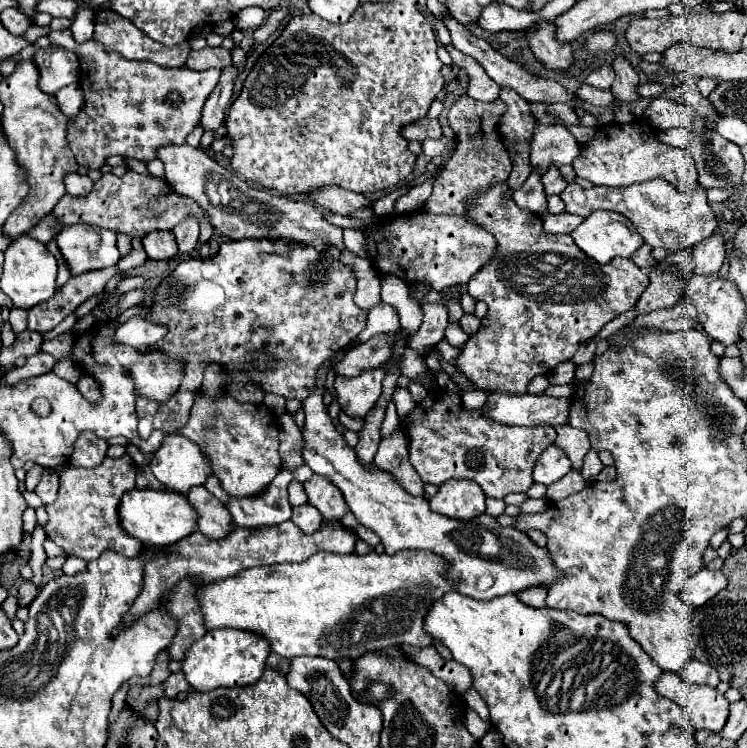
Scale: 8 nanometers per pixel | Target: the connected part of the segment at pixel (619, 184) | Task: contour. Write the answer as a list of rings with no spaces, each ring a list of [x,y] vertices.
[[[614,122],[610,126],[600,126],[596,130],[596,136],[590,142],[582,144],[582,152],[572,166],[576,170],[576,176],[590,180],[596,186],[624,188],[654,178],[664,178],[670,184],[678,186],[682,192],[690,192],[698,186],[698,172],[692,156],[682,148],[656,142],[656,132],[646,122]]]

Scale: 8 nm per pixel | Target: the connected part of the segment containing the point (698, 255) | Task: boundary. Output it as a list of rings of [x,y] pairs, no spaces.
[[[712,234],[704,238],[700,244],[692,246],[692,256],[694,256],[696,274],[718,272],[726,258],[726,242],[720,234]]]

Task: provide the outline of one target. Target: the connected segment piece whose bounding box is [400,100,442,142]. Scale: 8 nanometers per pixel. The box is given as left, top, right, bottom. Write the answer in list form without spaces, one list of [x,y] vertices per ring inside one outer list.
[[[438,100],[432,102],[428,114],[408,126],[404,126],[400,130],[400,134],[404,136],[404,140],[408,142],[424,142],[424,140],[436,140],[442,136],[440,124],[438,124],[438,116],[442,112],[442,104]]]

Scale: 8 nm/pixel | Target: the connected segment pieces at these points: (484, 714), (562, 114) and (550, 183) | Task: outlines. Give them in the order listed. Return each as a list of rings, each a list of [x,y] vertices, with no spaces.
[[[470,690],[470,692],[466,692],[464,694],[464,700],[466,700],[466,704],[470,706],[470,708],[474,708],[476,712],[478,712],[478,716],[480,718],[484,718],[484,720],[490,720],[490,712],[488,712],[488,706],[484,704],[484,700],[474,692],[474,690]]]
[[[550,104],[548,112],[554,114],[554,116],[558,116],[558,118],[562,118],[566,124],[578,124],[580,122],[580,118],[576,116],[576,112],[570,106],[566,106],[566,104]]]
[[[552,166],[544,176],[542,176],[542,184],[544,184],[544,192],[550,196],[550,194],[560,194],[564,192],[564,188],[568,186],[568,182],[560,176],[560,172]]]

